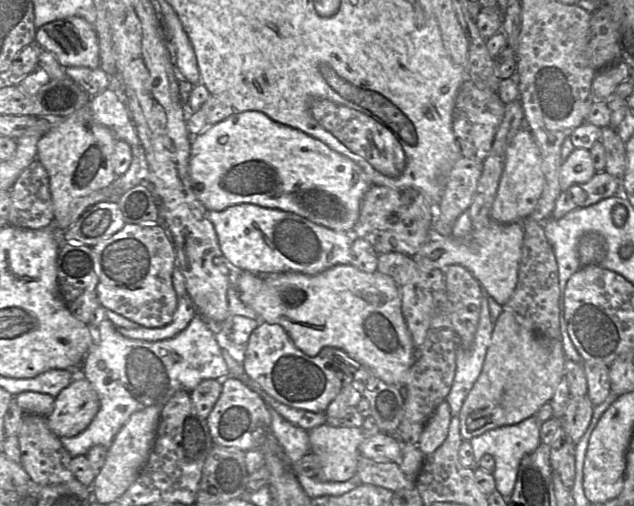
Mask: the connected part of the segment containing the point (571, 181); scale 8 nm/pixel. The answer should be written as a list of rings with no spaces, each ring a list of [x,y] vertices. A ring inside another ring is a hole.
[[[575,148],[561,165],[561,191],[565,191],[575,184],[587,183],[596,173],[590,150]]]

